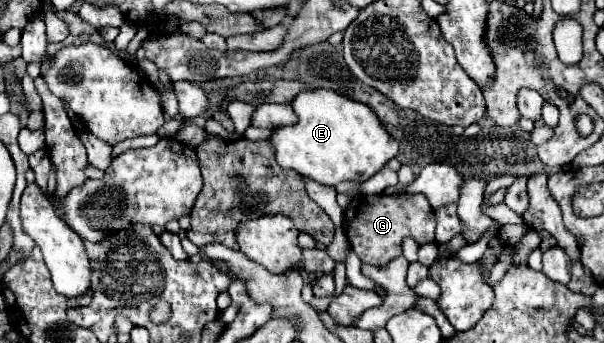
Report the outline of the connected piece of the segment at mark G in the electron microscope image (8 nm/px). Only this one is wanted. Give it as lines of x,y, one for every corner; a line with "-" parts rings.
422,193
410,195
360,195
354,197
344,213
344,231
352,245
352,249
358,253
362,263
370,263
376,267
388,265
394,257
398,257
400,243
404,237
414,237
420,245
434,241
434,209
430,209
430,203

